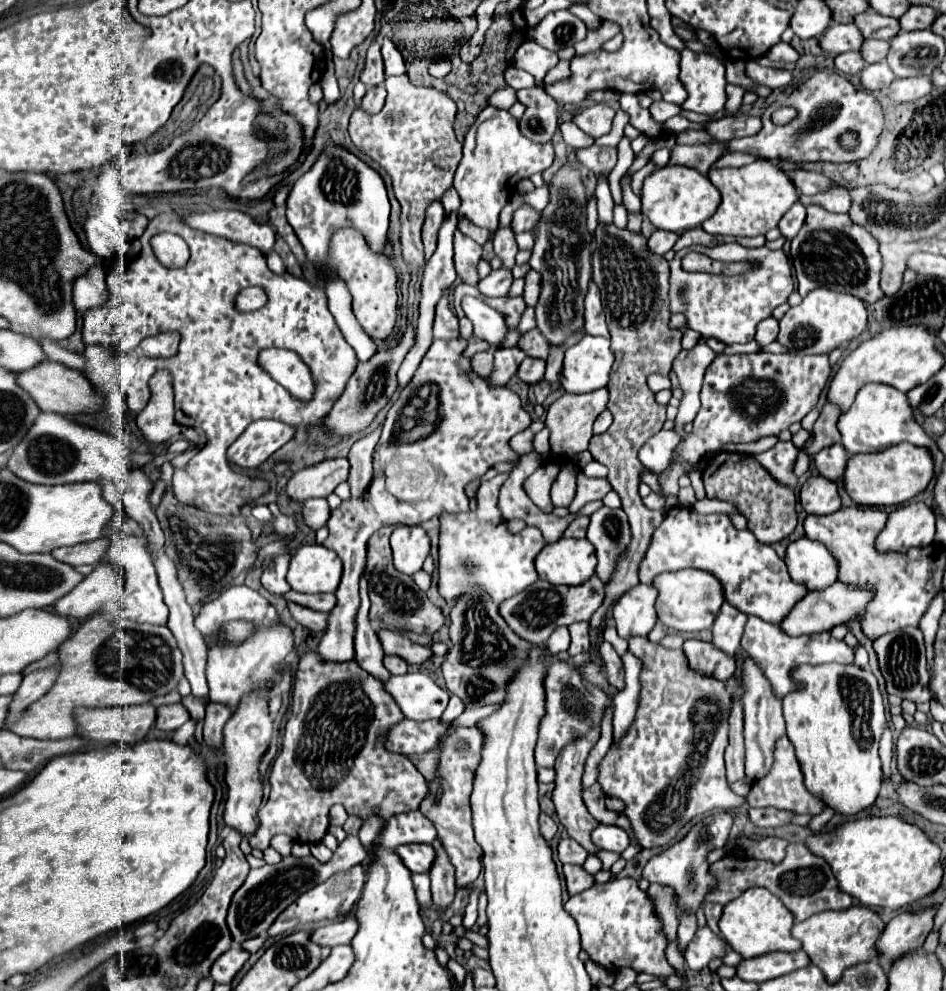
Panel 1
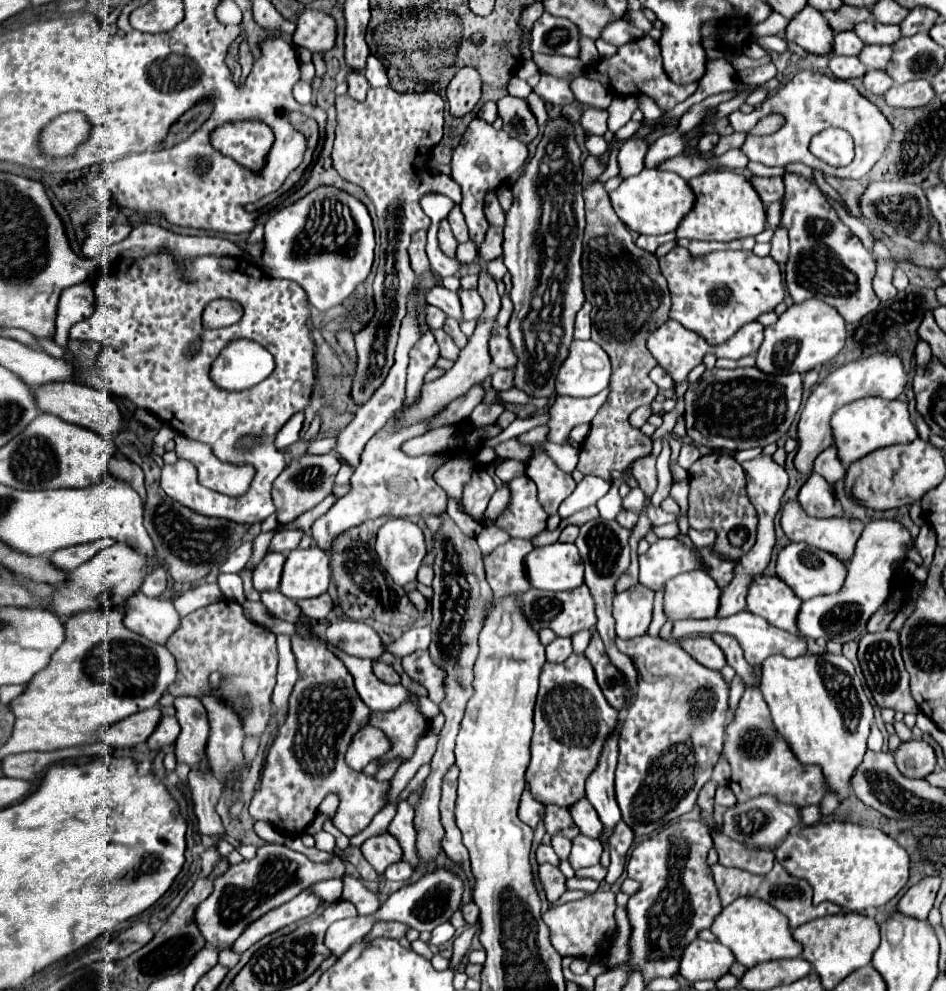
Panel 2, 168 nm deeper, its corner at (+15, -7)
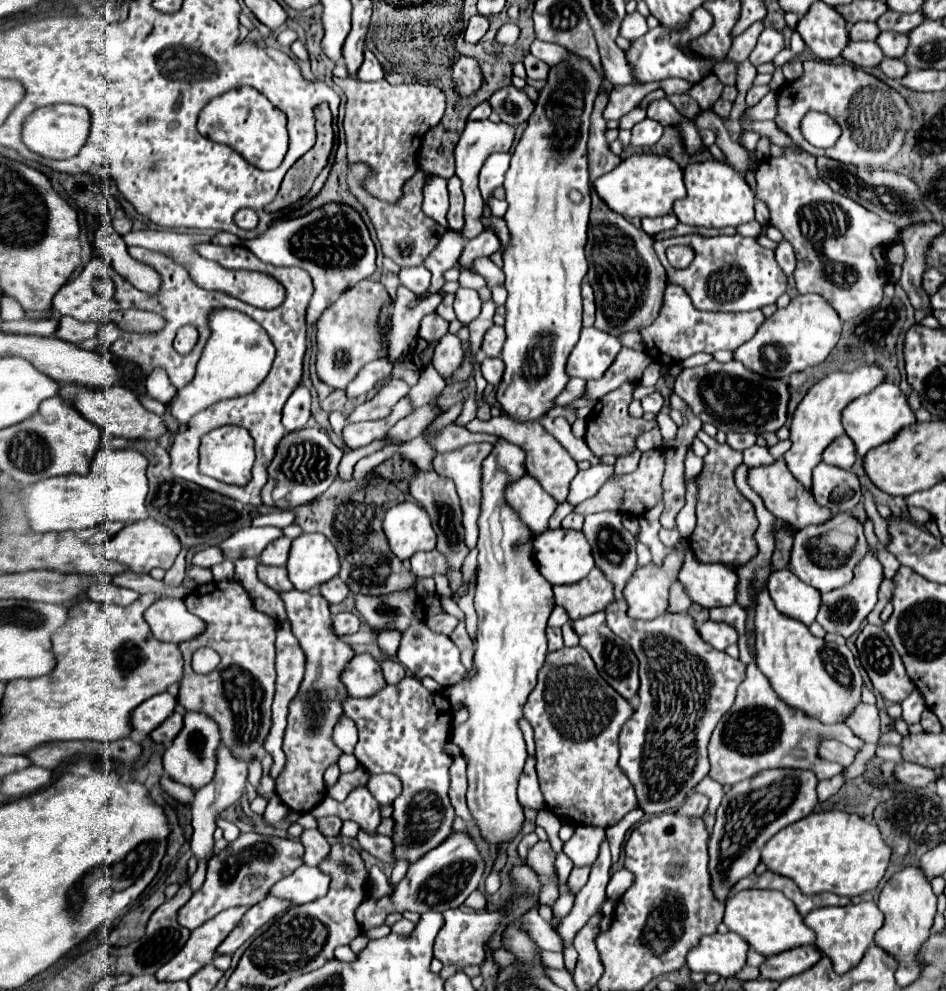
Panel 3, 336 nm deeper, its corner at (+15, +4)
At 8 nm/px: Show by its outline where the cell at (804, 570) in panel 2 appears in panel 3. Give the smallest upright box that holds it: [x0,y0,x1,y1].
[788,514,866,592]

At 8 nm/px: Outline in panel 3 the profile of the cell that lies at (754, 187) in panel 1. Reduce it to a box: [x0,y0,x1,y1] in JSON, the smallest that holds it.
[674,160,756,228]

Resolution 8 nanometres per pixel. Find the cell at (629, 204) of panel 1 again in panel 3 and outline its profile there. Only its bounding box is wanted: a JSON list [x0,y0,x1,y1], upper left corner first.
[630,118,664,148]

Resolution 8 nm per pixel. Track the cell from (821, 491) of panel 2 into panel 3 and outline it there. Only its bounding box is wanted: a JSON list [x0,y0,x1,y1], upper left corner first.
[812,462,860,512]

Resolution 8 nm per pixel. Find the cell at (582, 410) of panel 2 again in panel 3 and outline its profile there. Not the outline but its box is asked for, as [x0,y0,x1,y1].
[584,348,652,400]

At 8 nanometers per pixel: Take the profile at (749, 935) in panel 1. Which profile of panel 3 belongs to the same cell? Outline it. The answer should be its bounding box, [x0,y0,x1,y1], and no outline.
[724,890,814,956]

